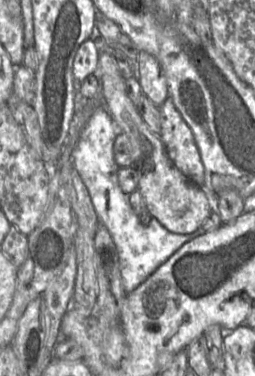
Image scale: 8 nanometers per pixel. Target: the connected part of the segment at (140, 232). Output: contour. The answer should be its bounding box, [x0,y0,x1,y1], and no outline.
[72,94,205,294]

